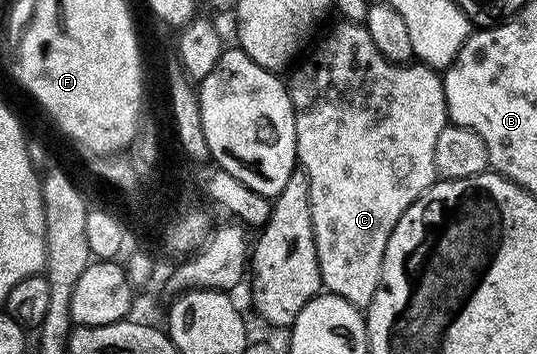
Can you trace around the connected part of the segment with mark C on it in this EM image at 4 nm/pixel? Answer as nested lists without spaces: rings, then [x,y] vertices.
[[[344,19],[338,22],[313,50],[304,54],[305,62],[303,57],[288,74],[287,88],[295,111],[297,164],[311,183],[311,223],[315,227],[321,284],[365,311],[381,282],[383,255],[391,231],[395,231],[407,207],[438,180],[435,143],[450,120],[438,70],[420,63],[389,61],[375,47],[364,24]]]

